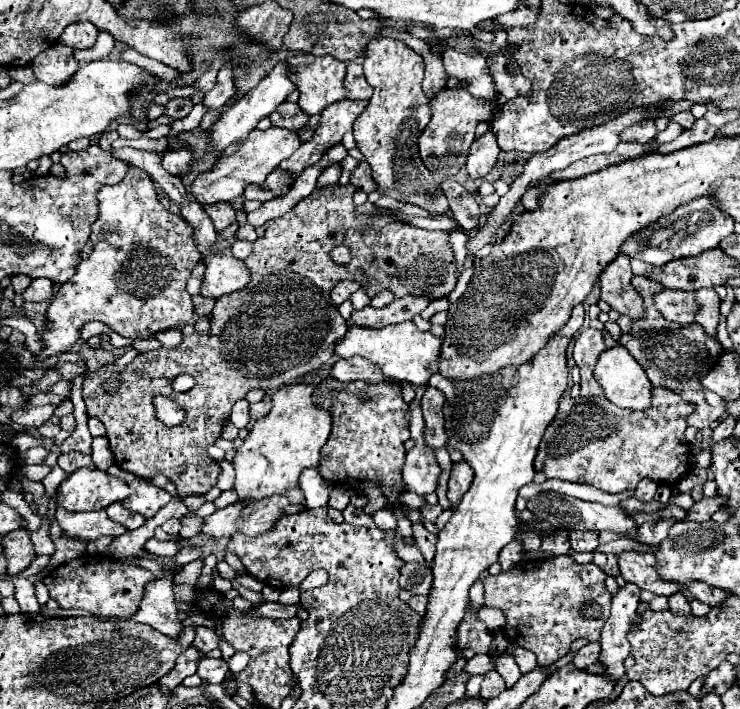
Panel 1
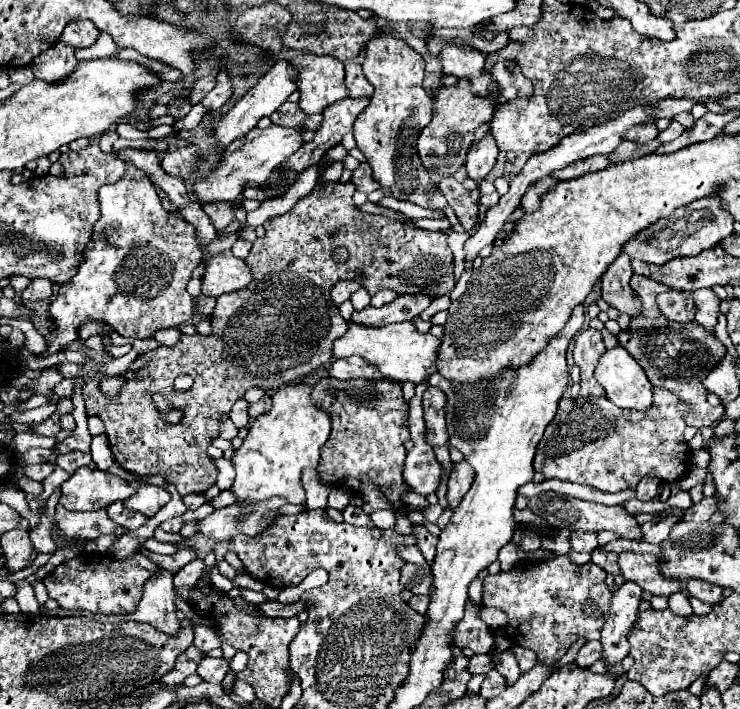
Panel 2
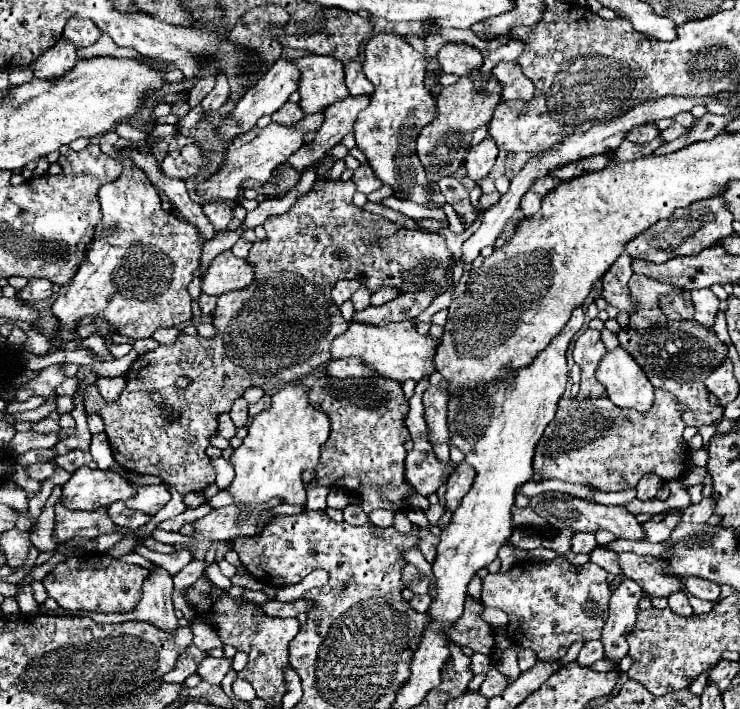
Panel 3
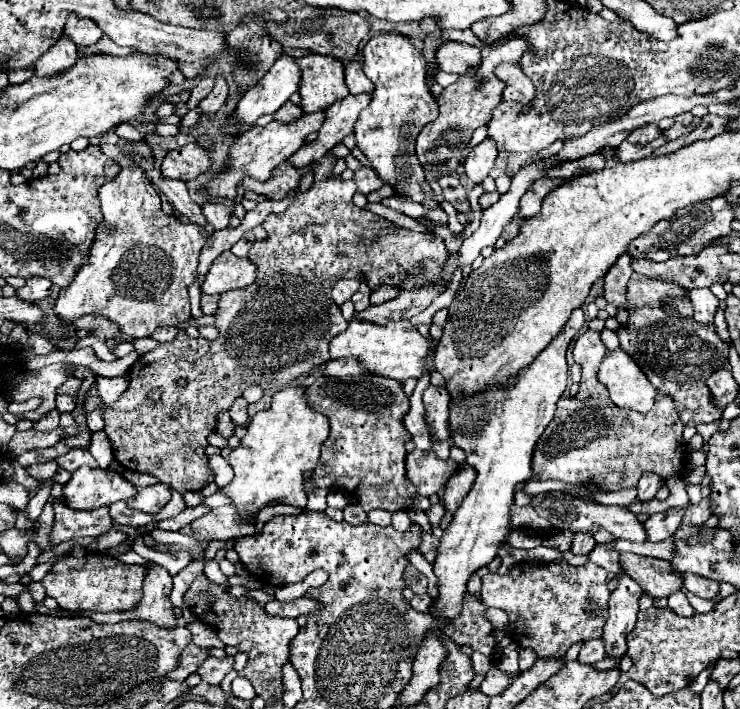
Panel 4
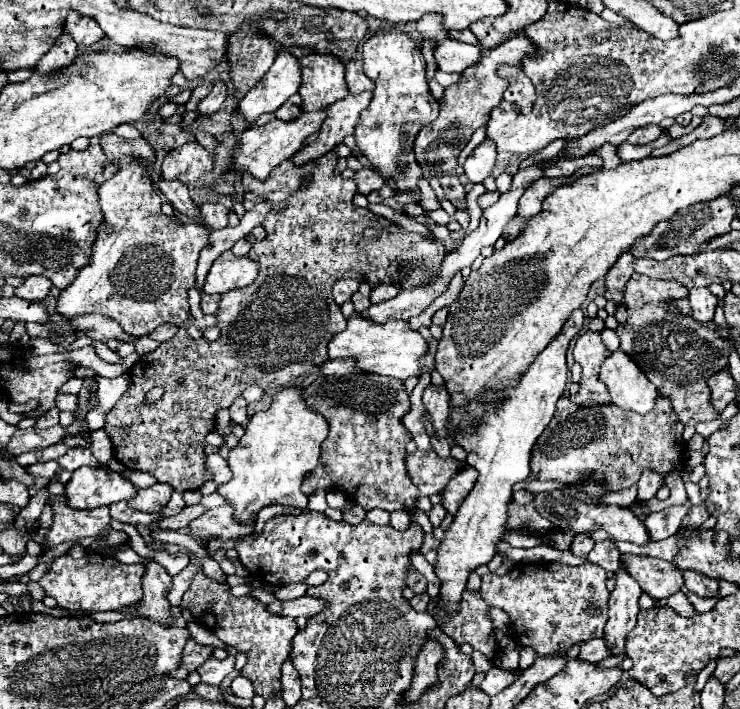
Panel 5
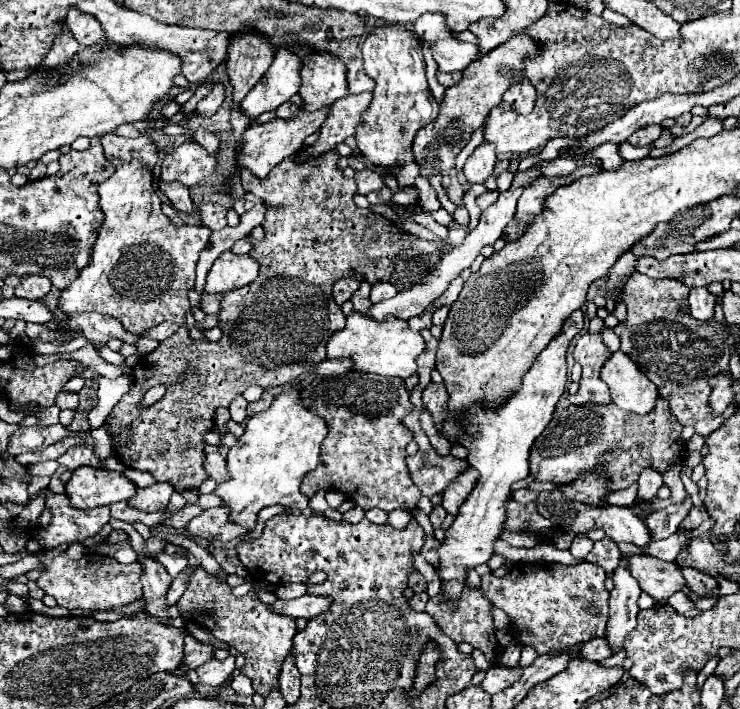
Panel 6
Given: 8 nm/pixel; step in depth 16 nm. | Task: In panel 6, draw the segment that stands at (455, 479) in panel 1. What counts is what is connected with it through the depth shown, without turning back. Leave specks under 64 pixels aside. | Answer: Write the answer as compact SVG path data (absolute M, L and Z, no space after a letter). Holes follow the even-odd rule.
M470 468L468 472L464 472L462 476L458 476L442 494L442 508L448 512L448 514L454 514L460 510L460 504L464 504L464 500L470 496L472 488L476 486L476 480L478 480L478 474Z

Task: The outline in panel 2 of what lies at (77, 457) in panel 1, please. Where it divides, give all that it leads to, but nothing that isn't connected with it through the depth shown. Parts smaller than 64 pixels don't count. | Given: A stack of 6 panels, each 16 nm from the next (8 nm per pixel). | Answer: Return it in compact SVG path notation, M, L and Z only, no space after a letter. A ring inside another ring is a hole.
M72 450L72 452L68 452L68 454L62 454L62 456L58 456L56 458L56 464L60 466L60 468L64 468L66 472L76 472L78 468L82 468L82 466L88 466L89 468L97 468L96 464L94 464L94 460L92 460L92 456L88 454L88 452L78 452L78 450Z

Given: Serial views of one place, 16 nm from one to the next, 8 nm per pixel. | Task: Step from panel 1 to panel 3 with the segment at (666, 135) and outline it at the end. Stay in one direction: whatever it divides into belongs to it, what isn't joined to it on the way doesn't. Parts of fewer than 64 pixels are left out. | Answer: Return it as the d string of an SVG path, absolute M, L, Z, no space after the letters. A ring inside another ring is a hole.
M695 119L693 125L689 128L685 128L680 123L677 123L675 121L668 129L662 131L659 137L662 138L662 140L664 140L665 142L675 140L681 135L688 133L693 128L693 126L698 122L698 120L699 119Z

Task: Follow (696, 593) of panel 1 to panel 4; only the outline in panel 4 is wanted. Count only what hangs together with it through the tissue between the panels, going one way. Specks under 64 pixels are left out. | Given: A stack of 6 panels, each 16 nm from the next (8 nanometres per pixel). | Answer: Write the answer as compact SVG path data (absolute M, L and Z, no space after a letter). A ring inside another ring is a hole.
M694 572L684 574L684 586L688 588L688 592L692 592L700 598L718 598L718 592L720 592L716 580L704 578L704 576L694 574Z

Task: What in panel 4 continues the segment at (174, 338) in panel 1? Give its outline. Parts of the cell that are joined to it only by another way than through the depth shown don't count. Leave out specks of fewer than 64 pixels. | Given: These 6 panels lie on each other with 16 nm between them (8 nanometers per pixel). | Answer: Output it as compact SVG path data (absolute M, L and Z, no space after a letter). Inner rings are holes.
M160 326L150 334L150 338L158 342L170 342L176 336L176 332L178 332L178 326Z

